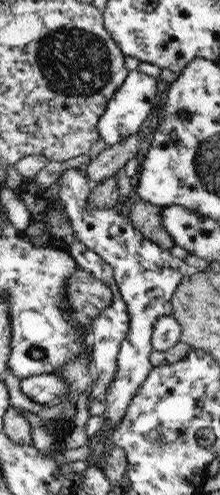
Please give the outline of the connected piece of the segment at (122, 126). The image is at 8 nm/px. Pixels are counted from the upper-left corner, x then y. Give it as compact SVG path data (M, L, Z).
M140 69L130 71L123 85L107 103L105 112L98 119L97 130L101 141L105 141L107 146L111 146L123 141L129 135L139 132L147 116L151 113L152 102L157 97L157 93L159 93L159 89L157 89L155 76Z

